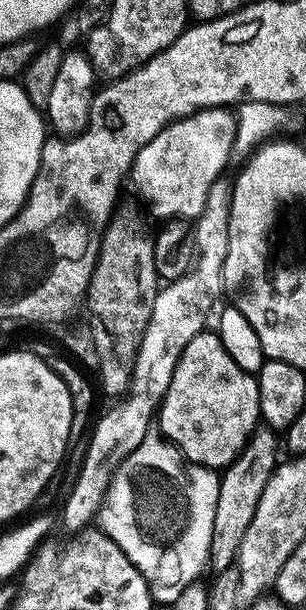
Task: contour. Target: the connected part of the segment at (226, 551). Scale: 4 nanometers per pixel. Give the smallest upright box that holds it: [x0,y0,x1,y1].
[209,428,279,572]

